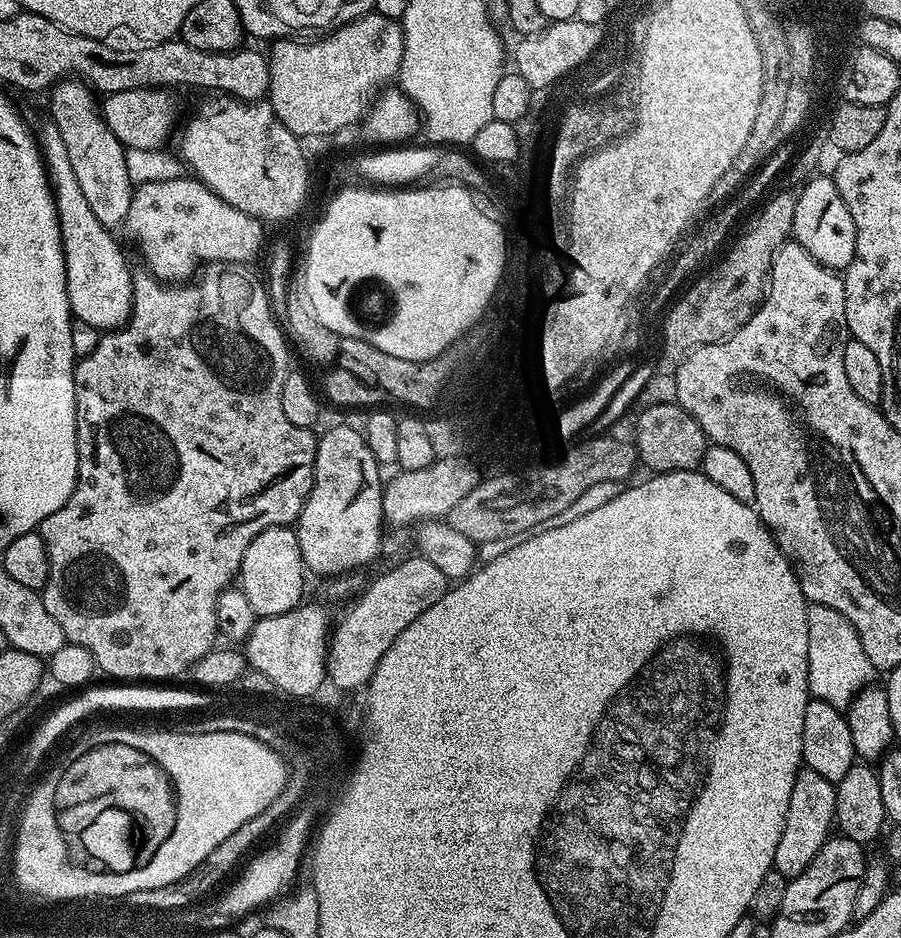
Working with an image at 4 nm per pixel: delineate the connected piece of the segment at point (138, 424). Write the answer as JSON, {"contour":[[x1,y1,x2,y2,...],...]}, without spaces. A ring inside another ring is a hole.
{"contour":[[210,263,203,265,199,269,194,282,185,283,181,286,176,282,162,282,157,276,153,276,147,270,140,270,132,277,132,313,125,322,123,328,115,329,111,332,105,332,101,335,98,346,90,350,90,354,79,357,76,362,76,373,74,374,74,398,76,399,76,453,78,454,78,474,76,475,76,485,70,494,70,498,50,518,46,518,40,524,38,529,41,538,46,542,46,550,50,558,50,578,46,586,42,589,44,605,46,610,50,610,50,618,62,626,62,634,65,641,78,646,86,646,90,654,94,654,96,667,101,673,108,676,117,676,115,678,120,682,168,682,171,676,180,676,189,671,192,665,198,663,203,656,207,656,218,644,218,629,216,627,216,607,218,598,227,588,237,579,240,571,240,563,246,554,246,546,254,542,262,530,273,528,274,526,292,526,296,519,300,517,302,506,312,489,314,482,314,462,316,461,316,441,317,433,312,428,303,428,294,426,286,414,282,414,282,402,280,401,280,385,288,376,290,365,288,365,288,350,290,354,290,344,286,339,286,333,272,312,271,302,268,300,268,291,262,283,261,277,258,278,249,269,242,264,218,264],[228,380,268,380,261,388,255,388,252,384,228,384]]}

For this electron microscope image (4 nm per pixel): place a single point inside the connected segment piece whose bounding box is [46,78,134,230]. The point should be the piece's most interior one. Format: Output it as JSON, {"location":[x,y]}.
{"location":[99,161]}

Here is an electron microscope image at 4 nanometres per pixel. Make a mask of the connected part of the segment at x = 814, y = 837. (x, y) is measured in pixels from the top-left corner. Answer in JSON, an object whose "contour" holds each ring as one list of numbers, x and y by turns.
{"contour":[[801,767,794,778,794,790,790,790,790,806,786,810,786,826,782,826,782,838,778,838,778,850,774,850,773,869,781,872,784,878,802,874,810,862,814,862,814,854,822,850,836,819,836,785,831,784,822,774]]}

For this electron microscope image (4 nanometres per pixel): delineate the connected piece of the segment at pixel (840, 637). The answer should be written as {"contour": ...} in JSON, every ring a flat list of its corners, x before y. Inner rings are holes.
{"contour":[[811,603,807,612,807,633,810,637,808,651,808,690,815,699,828,702,830,706,847,709,851,700,868,683,876,669,862,649,857,631,836,610]]}

